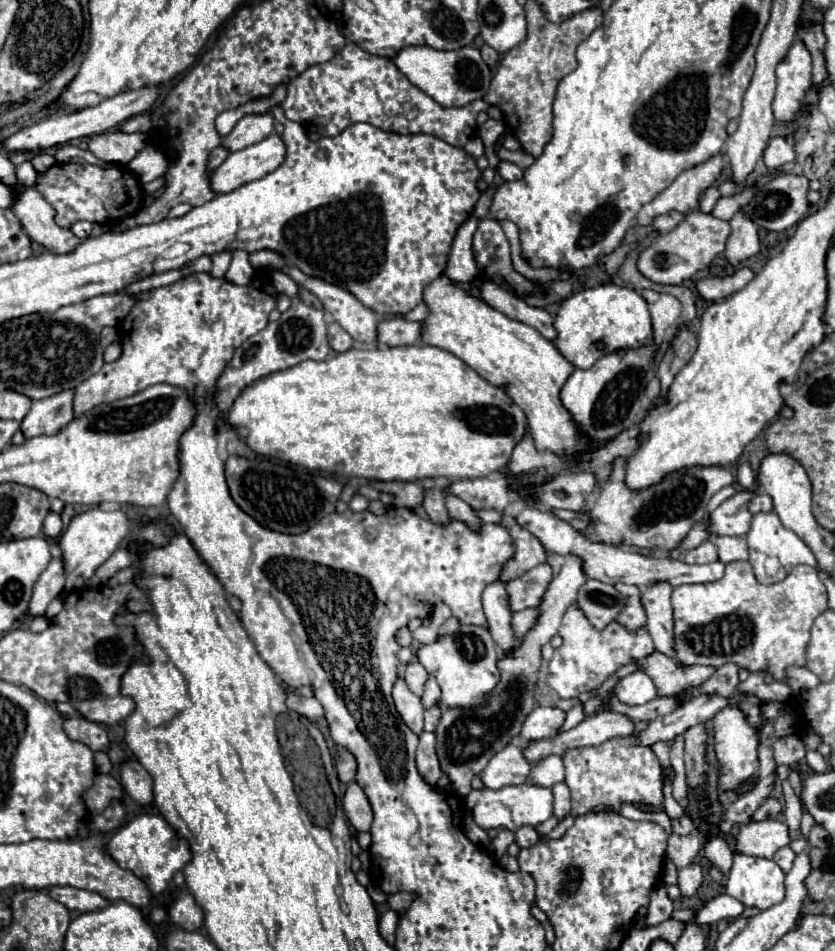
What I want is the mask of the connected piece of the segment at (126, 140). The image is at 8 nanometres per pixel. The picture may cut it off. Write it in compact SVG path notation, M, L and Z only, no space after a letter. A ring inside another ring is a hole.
M107 131L91 137L89 151L107 163L127 165L147 145L147 133L123 133Z

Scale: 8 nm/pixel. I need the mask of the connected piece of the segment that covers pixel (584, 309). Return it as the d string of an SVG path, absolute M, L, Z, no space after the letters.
M597 285L569 295L569 299L565 299L559 307L553 325L557 331L555 347L577 369L589 369L601 355L619 349L633 349L653 339L645 299L637 291L617 285Z

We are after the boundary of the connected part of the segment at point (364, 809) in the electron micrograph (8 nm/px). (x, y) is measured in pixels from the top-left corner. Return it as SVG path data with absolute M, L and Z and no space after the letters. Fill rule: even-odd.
M357 781L347 785L345 797L343 797L343 809L345 809L349 823L357 831L369 831L369 827L373 823L373 811L371 811L365 791L361 789L361 785Z

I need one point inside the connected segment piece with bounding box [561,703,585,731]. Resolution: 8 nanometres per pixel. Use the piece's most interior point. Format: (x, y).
(575, 716)

